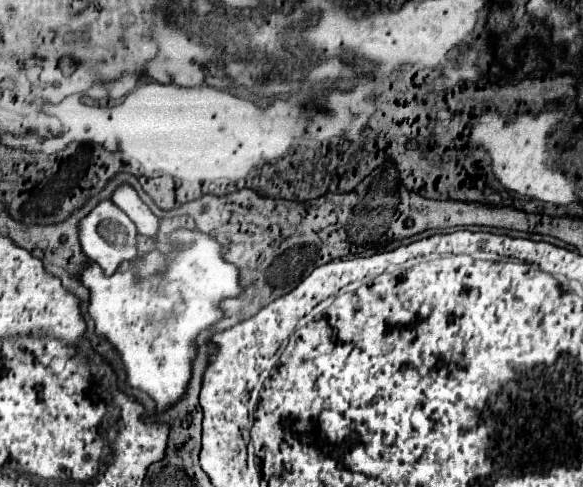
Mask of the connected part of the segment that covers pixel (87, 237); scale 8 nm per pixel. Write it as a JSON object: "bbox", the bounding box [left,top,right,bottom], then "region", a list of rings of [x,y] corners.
{"bbox":[79,199,137,275],"region":[[[103,199],[95,205],[95,209],[79,221],[79,241],[83,247],[83,253],[101,265],[101,269],[111,275],[123,259],[133,259],[137,255],[137,229],[131,223],[131,219],[113,205],[111,199]]]}

